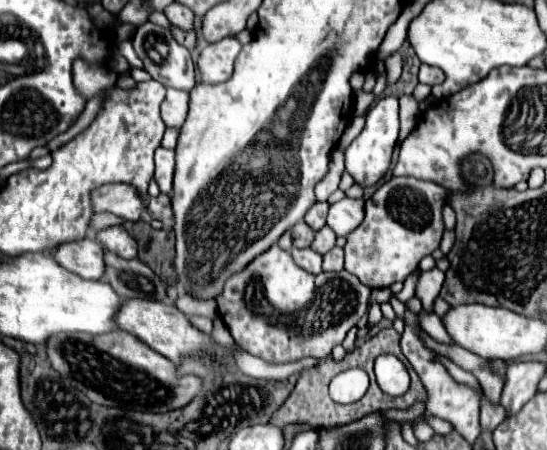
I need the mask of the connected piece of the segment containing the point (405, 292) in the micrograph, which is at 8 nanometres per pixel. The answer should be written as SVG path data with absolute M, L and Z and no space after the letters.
M416 269L406 281L404 281L404 289L396 295L402 303L406 303L414 293L416 293L416 283L418 283L418 277L420 277L420 269Z

